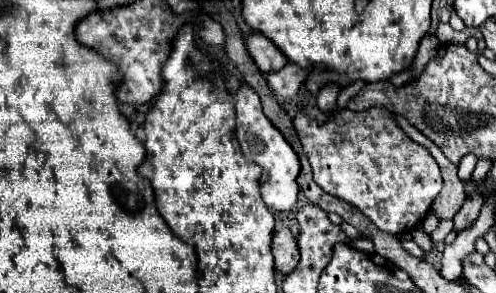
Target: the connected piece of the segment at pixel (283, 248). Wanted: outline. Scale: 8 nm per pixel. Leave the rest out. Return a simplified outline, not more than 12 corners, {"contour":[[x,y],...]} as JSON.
{"contour":[[289,229],[273,233],[275,269],[287,275],[299,263]]}

